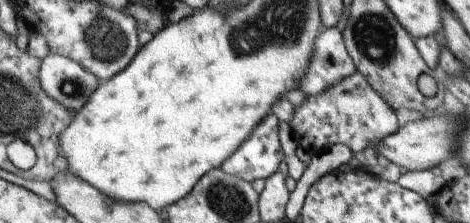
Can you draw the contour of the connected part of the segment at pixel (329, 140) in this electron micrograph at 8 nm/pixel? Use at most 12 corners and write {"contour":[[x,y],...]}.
{"contour":[[356,70],[294,108],[310,156],[360,152],[398,130],[396,114]]}

